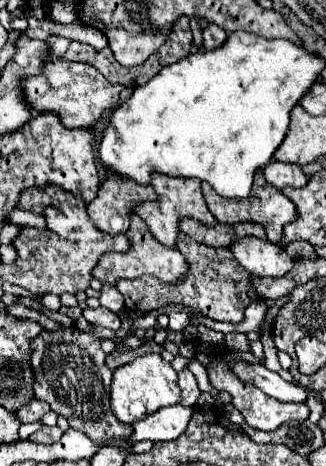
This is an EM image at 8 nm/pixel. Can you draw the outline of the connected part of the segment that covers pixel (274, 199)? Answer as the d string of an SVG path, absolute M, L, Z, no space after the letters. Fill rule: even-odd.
M258 170L256 176L254 176L254 186L252 186L252 194L244 200L230 200L230 198L220 198L212 186L208 186L208 182L202 184L202 192L204 192L204 198L206 198L206 204L210 208L210 212L216 216L216 220L220 224L238 224L238 222L258 222L266 228L268 232L268 240L270 242L280 242L282 238L282 228L284 224L288 222L294 222L298 218L298 210L294 206L294 202L290 198L286 198L278 188L270 186L264 178L264 172Z

